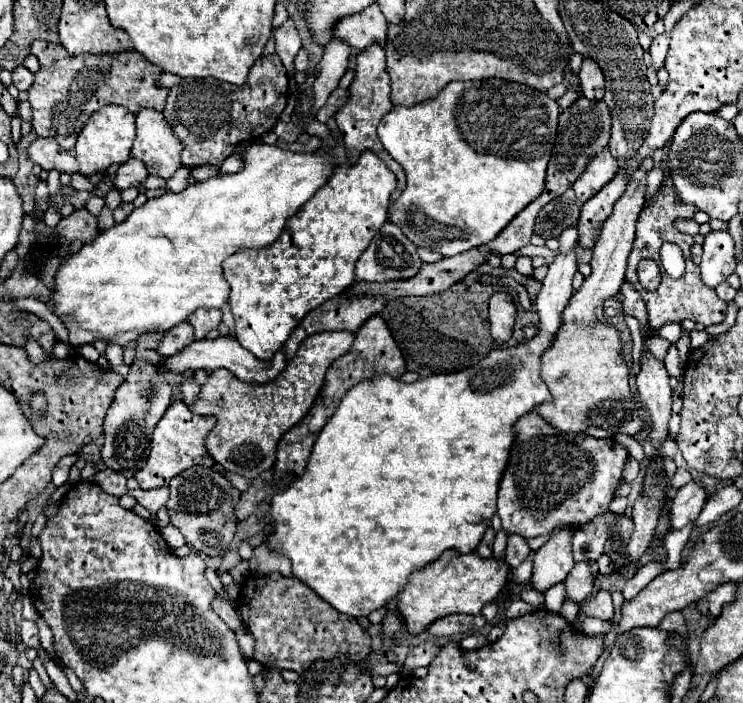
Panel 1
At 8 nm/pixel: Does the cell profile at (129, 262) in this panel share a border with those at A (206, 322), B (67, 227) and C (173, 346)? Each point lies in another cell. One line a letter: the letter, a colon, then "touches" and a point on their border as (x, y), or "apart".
A: touches (202, 307)
B: touches (93, 239)
C: touches (175, 325)

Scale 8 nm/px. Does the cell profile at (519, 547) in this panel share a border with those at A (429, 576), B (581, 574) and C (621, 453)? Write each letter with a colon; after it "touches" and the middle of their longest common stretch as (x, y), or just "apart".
A: touches (507, 564)
B: apart
C: touches (518, 535)

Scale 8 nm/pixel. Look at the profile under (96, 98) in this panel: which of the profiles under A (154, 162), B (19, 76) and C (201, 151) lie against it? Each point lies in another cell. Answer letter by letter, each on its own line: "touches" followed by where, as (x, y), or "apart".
A: touches (149, 108)
B: touches (32, 82)
C: touches (165, 99)

